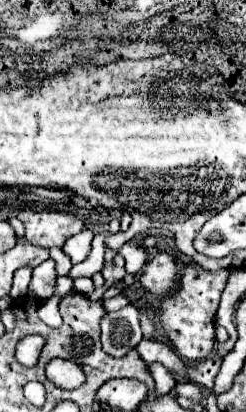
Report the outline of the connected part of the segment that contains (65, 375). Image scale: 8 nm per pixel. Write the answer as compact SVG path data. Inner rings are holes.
M53 359L47 365L47 377L61 389L77 389L85 383L85 373L79 365L67 359Z

